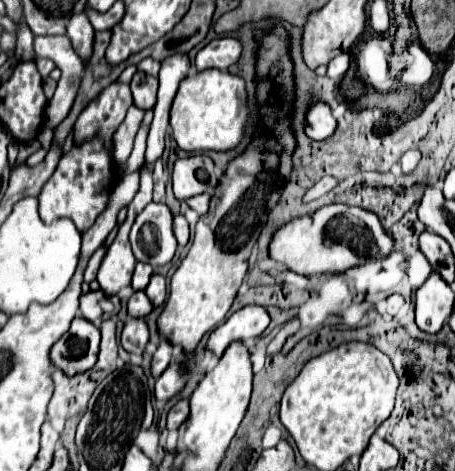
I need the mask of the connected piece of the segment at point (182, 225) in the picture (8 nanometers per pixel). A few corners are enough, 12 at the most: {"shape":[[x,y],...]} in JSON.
{"shape":[[174,216],[174,234],[180,246],[190,238],[188,220]]}

